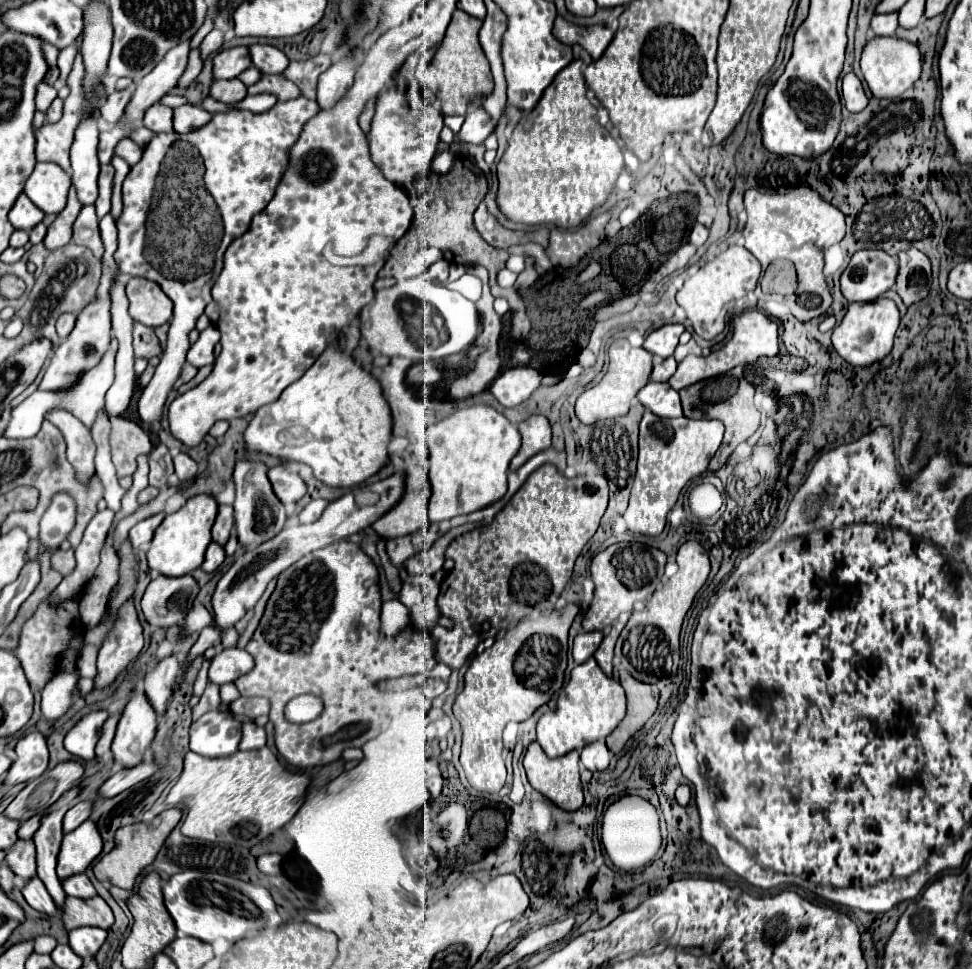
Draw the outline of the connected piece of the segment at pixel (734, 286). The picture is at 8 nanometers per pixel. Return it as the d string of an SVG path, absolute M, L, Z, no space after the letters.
M730 246L712 262L706 262L694 276L686 278L684 286L676 294L676 300L686 310L694 332L704 340L712 340L724 330L726 314L734 308L736 300L756 288L758 276L760 262L744 246Z

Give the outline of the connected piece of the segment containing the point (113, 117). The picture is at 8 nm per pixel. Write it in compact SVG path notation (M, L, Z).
M126 88L126 90L120 90L120 92L108 94L104 106L100 108L102 118L104 118L106 122L114 122L114 124L116 124L116 122L122 118L124 108L126 108L130 96L132 96L132 88Z

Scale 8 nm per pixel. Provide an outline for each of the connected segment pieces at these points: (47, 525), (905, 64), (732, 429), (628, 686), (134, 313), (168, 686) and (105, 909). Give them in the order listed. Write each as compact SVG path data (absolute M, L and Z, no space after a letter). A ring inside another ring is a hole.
M56 494L40 522L42 550L56 548L74 526L74 500L68 494Z
M874 36L862 50L860 68L870 92L876 98L900 98L916 80L920 80L922 56L918 46L908 40L898 36Z
M740 366L736 370L722 374L722 376L708 378L708 380L696 382L688 388L682 388L680 398L682 398L682 408L684 408L686 418L716 418L726 426L724 440L722 440L718 452L714 454L714 458L710 460L712 472L722 468L726 464L728 456L734 452L734 448L740 442L748 440L760 426L760 412L754 406L754 386L744 378Z
M620 670L620 684L626 690L628 712L620 722L620 728L616 728L612 736L606 736L606 744L614 754L618 754L628 738L634 736L650 720L658 706L658 688L654 684L638 682L628 670Z
M132 278L126 286L130 316L144 326L162 326L172 318L172 300L164 290L146 278Z
M166 656L146 676L144 694L158 716L164 716L164 712L168 710L178 674L180 674L180 664L178 664L176 656Z
M66 896L62 922L66 930L74 930L80 926L98 926L108 930L114 924L114 914L100 896L94 896L90 900Z

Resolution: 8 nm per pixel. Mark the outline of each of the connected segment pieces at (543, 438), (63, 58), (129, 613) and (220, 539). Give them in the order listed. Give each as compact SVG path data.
M530 416L524 422L518 424L520 436L522 436L522 446L520 452L516 452L516 456L512 458L510 470L518 470L530 456L538 454L540 450L550 446L550 424L544 416Z
M73 45L68 46L68 48L64 48L64 50L59 50L57 66L60 69L59 81L62 84L66 84L66 79L72 69L72 64L74 62L75 56L76 48Z
M130 600L124 610L120 610L120 618L110 632L110 638L98 652L98 674L94 678L94 688L104 690L128 668L132 658L140 654L144 646L142 626L138 622L134 604Z
M218 504L218 516L216 516L216 522L212 526L212 540L224 546L228 542L232 526L234 526L234 510L232 510L232 506Z

